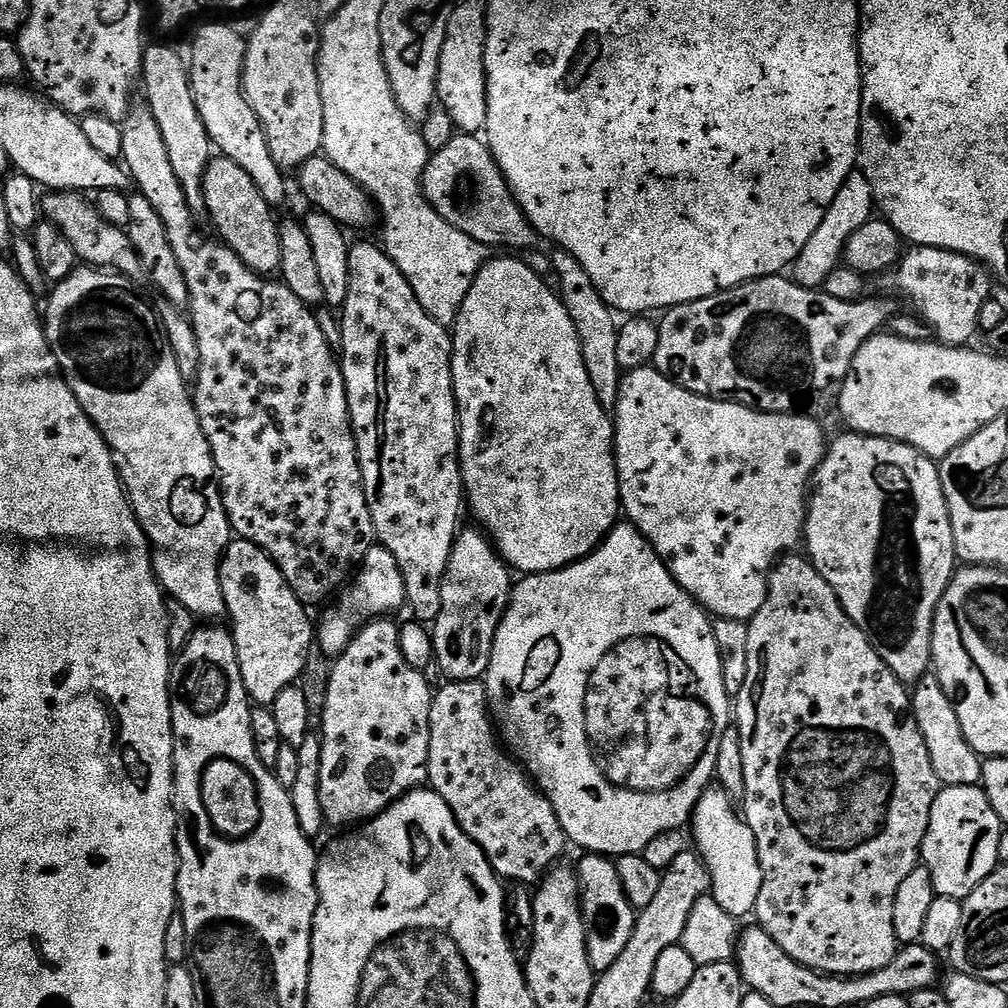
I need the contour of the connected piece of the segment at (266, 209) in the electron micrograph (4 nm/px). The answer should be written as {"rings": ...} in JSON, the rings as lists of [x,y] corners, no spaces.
{"rings":[[[219,154],[208,161],[204,175],[204,206],[206,216],[212,219],[220,235],[217,237],[251,272],[259,272],[265,278],[279,273],[282,258],[280,224],[272,217],[273,205],[262,198],[258,186],[254,186],[254,178],[250,178],[238,162]]]}

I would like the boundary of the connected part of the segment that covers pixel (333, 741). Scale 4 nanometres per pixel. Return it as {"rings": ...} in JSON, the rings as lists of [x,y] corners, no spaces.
{"rings":[[[376,618],[371,622],[365,623],[368,624],[364,629],[357,631],[355,635],[353,635],[352,639],[348,641],[343,652],[340,653],[339,656],[335,657],[334,663],[331,665],[331,672],[329,674],[329,690],[328,697],[326,698],[326,706],[324,708],[324,719],[322,723],[322,731],[324,730],[324,734],[322,733],[322,746],[321,746],[321,772],[320,772],[320,798],[321,798],[321,806],[324,811],[325,821],[329,825],[332,824],[352,824],[348,826],[356,826],[361,822],[367,822],[372,819],[372,817],[377,816],[379,812],[384,812],[390,805],[394,803],[394,801],[400,799],[400,797],[405,796],[407,792],[413,791],[427,781],[428,778],[428,755],[430,754],[430,706],[432,705],[432,698],[434,695],[433,685],[428,685],[428,680],[423,671],[418,669],[414,669],[414,667],[408,665],[406,661],[403,660],[402,650],[399,649],[399,634],[400,628],[395,624],[392,625],[388,618]]]}

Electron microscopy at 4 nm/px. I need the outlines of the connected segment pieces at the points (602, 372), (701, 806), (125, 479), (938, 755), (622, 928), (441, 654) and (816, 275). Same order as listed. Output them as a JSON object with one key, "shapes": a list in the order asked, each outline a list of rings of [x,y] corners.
{"shapes":[[[[556,248],[552,251],[552,266],[558,276],[558,295],[578,330],[580,344],[583,346],[583,358],[587,372],[591,375],[594,392],[604,409],[613,411],[620,393],[622,370],[618,366],[618,322],[611,308],[597,292],[597,288],[586,274],[581,264],[568,251]]],[[[709,786],[696,804],[690,821],[695,847],[708,867],[710,894],[726,910],[737,918],[751,917],[756,911],[758,890],[762,890],[762,870],[758,858],[758,846],[754,830],[743,820],[741,813],[732,809],[729,793],[720,786]]],[[[77,270],[65,280],[59,281],[51,289],[47,297],[46,304],[48,309],[43,309],[42,323],[44,326],[44,337],[48,339],[48,344],[52,352],[56,355],[56,361],[60,371],[64,373],[64,380],[74,390],[74,398],[82,406],[85,414],[92,418],[94,426],[102,434],[102,438],[107,442],[112,457],[116,463],[116,472],[120,476],[120,481],[124,484],[124,491],[128,493],[128,501],[132,504],[132,513],[136,515],[137,522],[142,526],[142,530],[148,535],[148,543],[152,549],[152,571],[156,573],[156,579],[160,581],[161,588],[169,597],[172,596],[188,612],[193,612],[196,616],[205,616],[205,621],[212,622],[215,616],[223,617],[227,613],[228,607],[222,598],[222,582],[220,581],[220,563],[224,557],[225,550],[234,539],[234,533],[228,515],[224,509],[224,497],[220,495],[218,483],[218,473],[216,463],[210,450],[210,442],[200,425],[200,419],[196,413],[196,406],[193,397],[190,395],[189,385],[186,383],[184,375],[180,372],[180,367],[176,361],[174,350],[170,346],[168,337],[162,327],[161,317],[132,289],[132,284],[127,275],[113,274],[108,270]]],[[[929,674],[916,681],[910,692],[910,711],[926,742],[930,766],[941,785],[950,788],[979,785],[984,769],[982,757],[970,746],[970,742],[966,742],[966,734],[962,734],[962,722],[958,722],[958,714],[954,710],[952,700],[944,693],[935,675]]],[[[584,854],[580,860],[580,913],[584,916],[584,933],[588,939],[588,961],[593,973],[610,970],[618,962],[630,934],[634,934],[637,909],[626,898],[622,890],[622,878],[618,878],[615,863],[609,857],[599,854]]],[[[461,531],[457,535],[442,582],[442,610],[430,632],[435,667],[440,667],[449,681],[480,680],[487,673],[496,631],[514,587],[513,573],[504,557],[480,532]]],[[[854,170],[846,178],[842,190],[838,190],[834,202],[826,210],[826,218],[822,218],[822,226],[818,226],[818,230],[810,234],[810,242],[806,242],[802,254],[798,254],[796,263],[791,265],[791,279],[804,288],[819,289],[830,274],[830,270],[841,267],[844,247],[850,234],[854,234],[854,230],[861,228],[867,220],[873,219],[873,216],[874,201],[870,182],[863,172]]]]}

